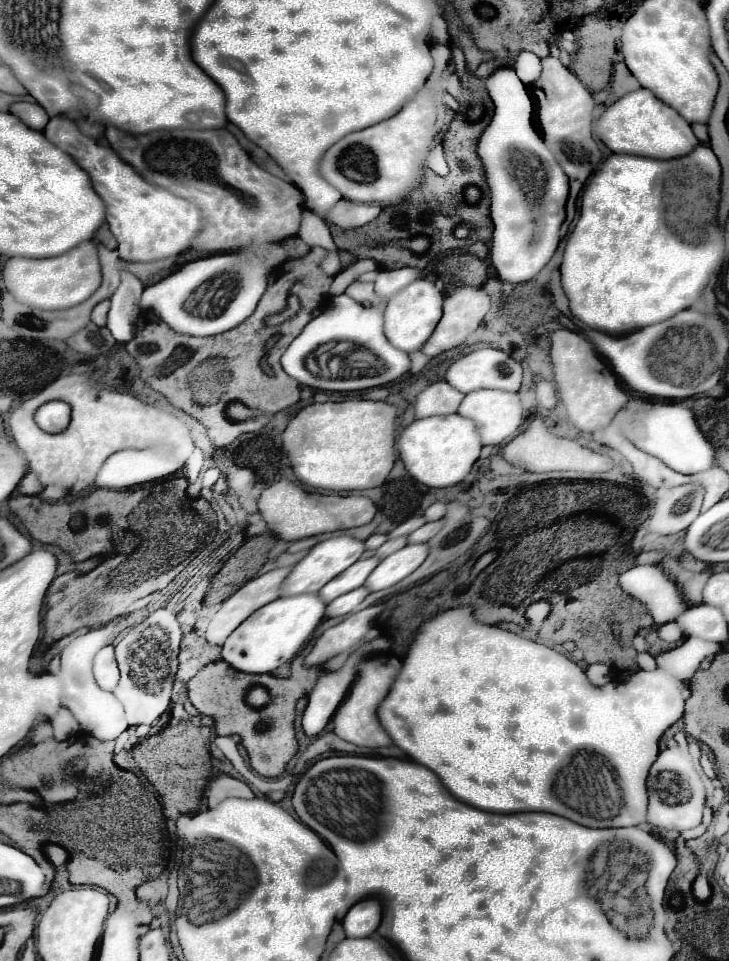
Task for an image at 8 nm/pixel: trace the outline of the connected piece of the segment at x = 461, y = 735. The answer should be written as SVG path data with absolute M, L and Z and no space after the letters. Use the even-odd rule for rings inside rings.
M461 606L437 614L419 628L403 660L403 670L379 708L379 718L393 742L415 762L433 770L461 802L493 812L551 812L581 826L621 828L647 822L647 776L657 760L661 734L683 716L685 698L681 696L681 686L681 680L667 680L667 698L663 700L651 696L655 694L653 690L629 686L629 682L597 688L587 680L585 670L561 652L497 626L477 622L469 608ZM577 748L603 754L617 770L617 784L625 804L613 820L581 820L577 812L569 812L565 804L557 804L557 796L549 792L549 772L561 764L561 756L569 756ZM545 752L559 758L539 758Z

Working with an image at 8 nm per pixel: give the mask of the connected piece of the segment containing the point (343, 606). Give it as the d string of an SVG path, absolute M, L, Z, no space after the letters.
M365 586L353 590L353 592L347 592L339 598L335 598L327 610L325 610L325 618L333 618L333 616L345 616L345 614L351 614L365 598L369 596L369 590Z

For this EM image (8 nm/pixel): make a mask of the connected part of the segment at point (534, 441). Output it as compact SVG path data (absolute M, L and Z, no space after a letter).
M533 418L529 420L529 426L525 432L521 432L519 436L515 436L509 444L505 444L501 448L501 456L515 464L525 468L527 472L553 472L553 470L583 470L583 472L609 472L615 462L605 456L605 454L597 454L585 446L581 446L577 440L571 438L559 438L553 432L547 430L547 426L543 424L541 418Z

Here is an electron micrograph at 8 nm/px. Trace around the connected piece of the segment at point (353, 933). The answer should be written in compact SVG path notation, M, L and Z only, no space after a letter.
M365 898L347 912L341 924L349 938L365 938L379 928L381 916L383 916L381 902L375 898Z

